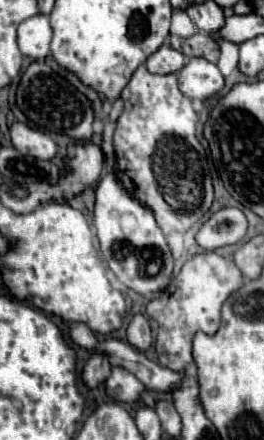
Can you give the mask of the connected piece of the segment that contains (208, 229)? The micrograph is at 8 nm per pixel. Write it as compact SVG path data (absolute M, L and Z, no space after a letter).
M227 207L217 211L197 233L197 243L209 251L239 243L245 237L247 219L241 209Z

